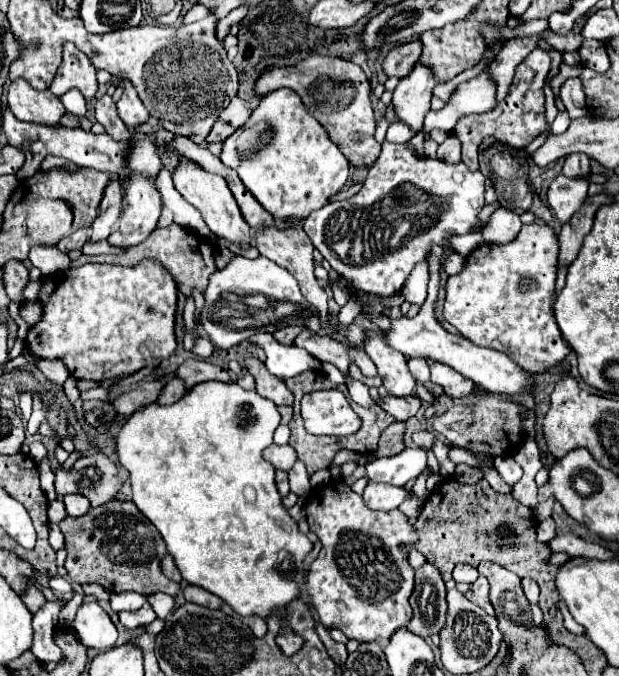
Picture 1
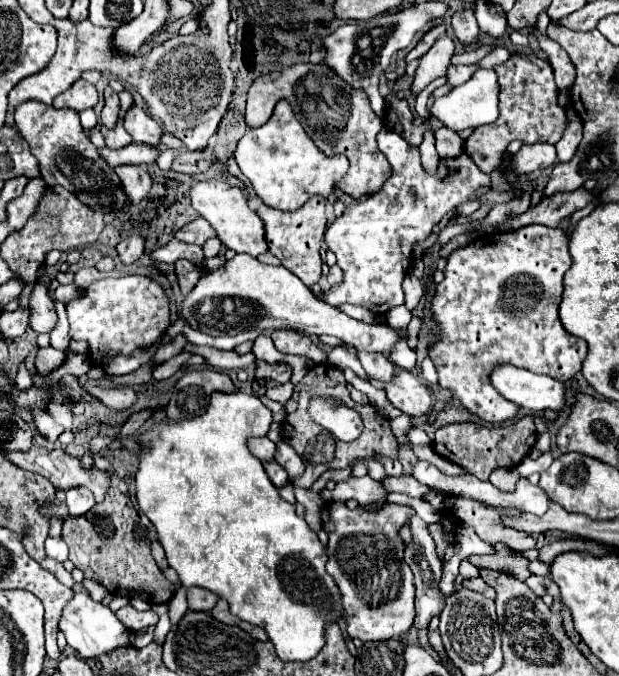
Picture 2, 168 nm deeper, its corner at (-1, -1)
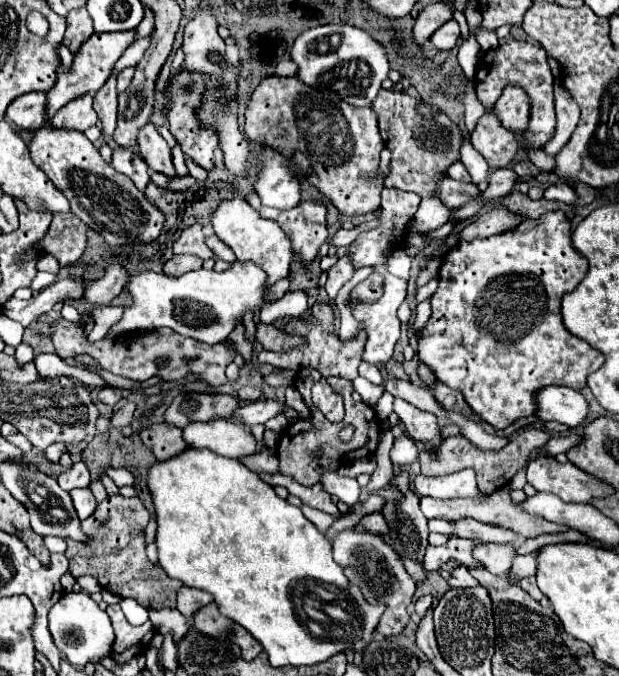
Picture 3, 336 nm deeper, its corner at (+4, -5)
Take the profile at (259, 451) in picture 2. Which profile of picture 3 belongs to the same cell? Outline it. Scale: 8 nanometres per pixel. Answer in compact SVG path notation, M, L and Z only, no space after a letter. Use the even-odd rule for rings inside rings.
M193 422L183 428L183 440L195 448L209 448L215 454L241 458L257 452L255 436L235 424L219 422Z

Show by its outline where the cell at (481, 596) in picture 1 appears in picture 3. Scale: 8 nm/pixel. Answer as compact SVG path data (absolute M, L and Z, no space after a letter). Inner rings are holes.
M457 566L453 572L451 572L451 580L449 584L453 588L475 588L479 586L479 582L469 574L469 570L465 566Z

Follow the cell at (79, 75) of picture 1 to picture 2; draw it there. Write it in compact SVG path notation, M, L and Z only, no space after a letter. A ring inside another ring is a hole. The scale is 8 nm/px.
M82 78L78 82L74 82L70 90L66 90L64 94L60 94L54 100L54 108L70 108L76 112L82 112L86 108L94 108L96 104L98 104L96 88Z

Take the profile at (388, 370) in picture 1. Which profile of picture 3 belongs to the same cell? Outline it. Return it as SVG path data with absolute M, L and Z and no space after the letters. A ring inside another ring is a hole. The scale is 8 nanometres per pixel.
M395 398L393 412L405 424L405 430L407 430L409 438L421 440L429 448L435 448L437 442L441 442L439 426L437 426L437 416L435 414L423 412L423 410L415 408L413 404L401 400L401 398Z

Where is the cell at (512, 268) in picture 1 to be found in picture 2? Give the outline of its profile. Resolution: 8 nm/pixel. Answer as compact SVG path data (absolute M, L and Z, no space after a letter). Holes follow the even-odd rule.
M540 224L524 226L512 232L494 232L476 238L468 246L454 250L448 258L444 280L436 286L432 298L432 320L436 322L440 336L428 348L428 356L434 362L440 386L448 388L460 404L486 422L508 422L520 406L502 398L490 384L490 374L498 364L512 364L526 368L534 374L546 374L560 382L568 382L582 370L582 362L588 354L586 340L568 334L558 318L558 306L562 300L562 278L570 268L568 236L562 228L548 228Z

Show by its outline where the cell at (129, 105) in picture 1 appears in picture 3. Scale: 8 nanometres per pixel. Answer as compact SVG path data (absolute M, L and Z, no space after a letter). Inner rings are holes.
M145 124L139 130L137 146L139 146L141 158L147 162L149 168L163 172L167 176L175 176L175 168L171 162L171 150L153 124Z

